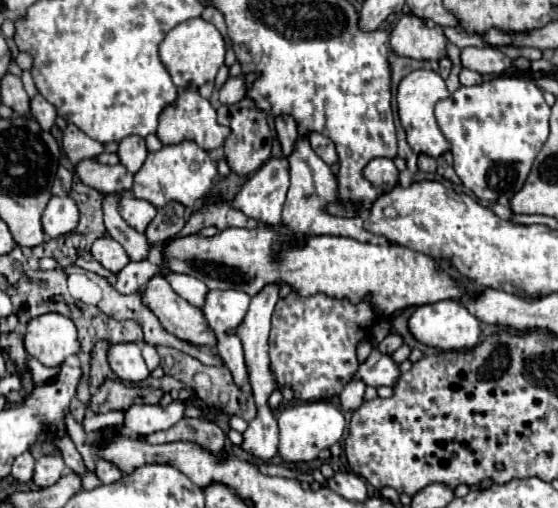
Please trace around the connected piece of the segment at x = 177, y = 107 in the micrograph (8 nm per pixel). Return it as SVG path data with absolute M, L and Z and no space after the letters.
M181 90L177 94L177 100L167 106L161 114L159 114L159 126L157 126L157 138L163 144L177 144L181 140L193 140L197 142L203 150L211 152L223 146L225 138L229 136L229 128L221 126L217 122L217 112L211 106L211 102L203 96L199 96L199 92L189 92L189 90Z

